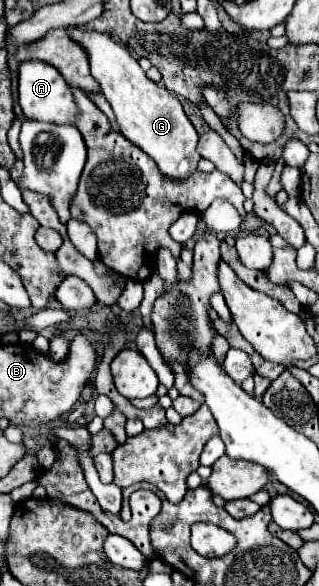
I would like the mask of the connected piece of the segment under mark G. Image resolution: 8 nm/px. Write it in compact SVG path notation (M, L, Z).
M67 27L67 31L87 51L91 75L97 79L101 93L111 103L121 133L131 143L141 147L159 165L163 175L179 181L191 177L197 171L197 163L201 161L201 155L195 149L199 135L187 119L177 95L169 93L163 85L149 81L129 49L115 43L109 35L89 33L77 27Z

